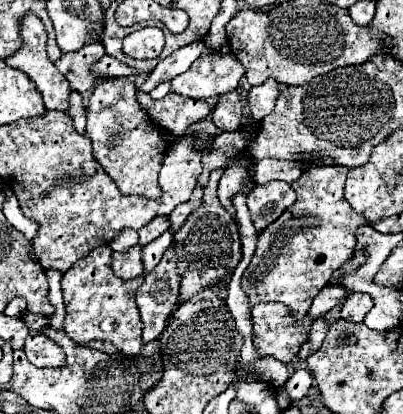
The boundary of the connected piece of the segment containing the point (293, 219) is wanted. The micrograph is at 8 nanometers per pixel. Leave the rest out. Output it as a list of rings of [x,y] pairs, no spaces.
[[[325,165],[311,167],[291,183],[297,201],[283,211],[267,229],[257,235],[255,255],[241,277],[241,289],[247,293],[249,307],[263,301],[281,301],[291,309],[293,319],[303,319],[307,309],[331,273],[347,261],[355,251],[355,229],[365,225],[343,195],[347,167]]]

